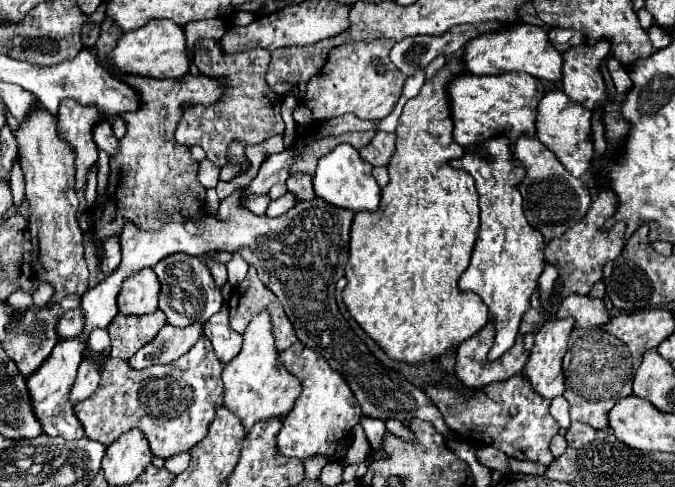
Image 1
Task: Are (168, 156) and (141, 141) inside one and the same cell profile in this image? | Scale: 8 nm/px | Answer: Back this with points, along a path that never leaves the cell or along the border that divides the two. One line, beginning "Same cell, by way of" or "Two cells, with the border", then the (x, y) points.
Same cell, by way of (155, 153)

